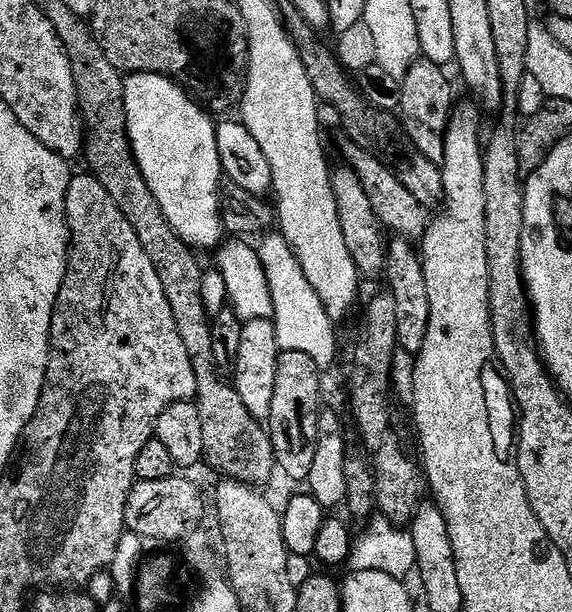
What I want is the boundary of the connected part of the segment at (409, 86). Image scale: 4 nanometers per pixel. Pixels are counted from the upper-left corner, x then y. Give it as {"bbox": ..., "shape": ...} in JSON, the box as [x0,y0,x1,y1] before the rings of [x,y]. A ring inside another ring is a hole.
{"bbox":[397,57,456,164],"shape":[[[422,57],[415,60],[401,81],[399,96],[401,105],[397,118],[403,122],[402,134],[411,138],[411,147],[429,160],[430,163],[442,164],[445,157],[445,137],[447,126],[451,120],[451,112],[456,106],[455,91],[451,88],[451,79],[448,72],[433,61]]]}

